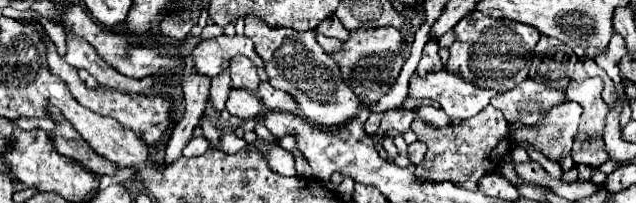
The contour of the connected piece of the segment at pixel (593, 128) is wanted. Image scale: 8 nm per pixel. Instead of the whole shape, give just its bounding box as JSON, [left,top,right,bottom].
[565,61,609,167]

